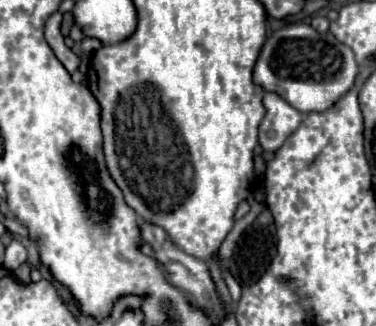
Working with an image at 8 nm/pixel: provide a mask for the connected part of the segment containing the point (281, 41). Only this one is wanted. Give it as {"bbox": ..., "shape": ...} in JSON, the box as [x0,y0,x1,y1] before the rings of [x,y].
{"bbox":[254,24,360,112],"shape":[[[292,24],[276,30],[262,46],[254,66],[254,82],[268,92],[276,92],[300,112],[324,112],[352,90],[360,66],[352,48],[338,42],[330,32],[318,34],[308,24]]]}

